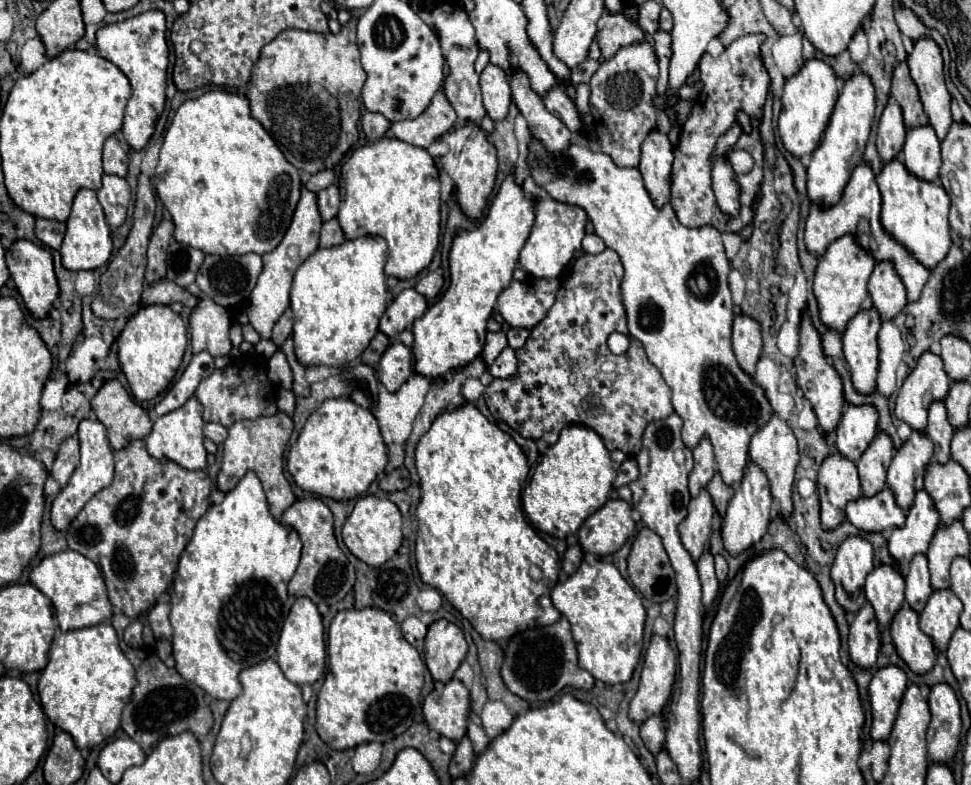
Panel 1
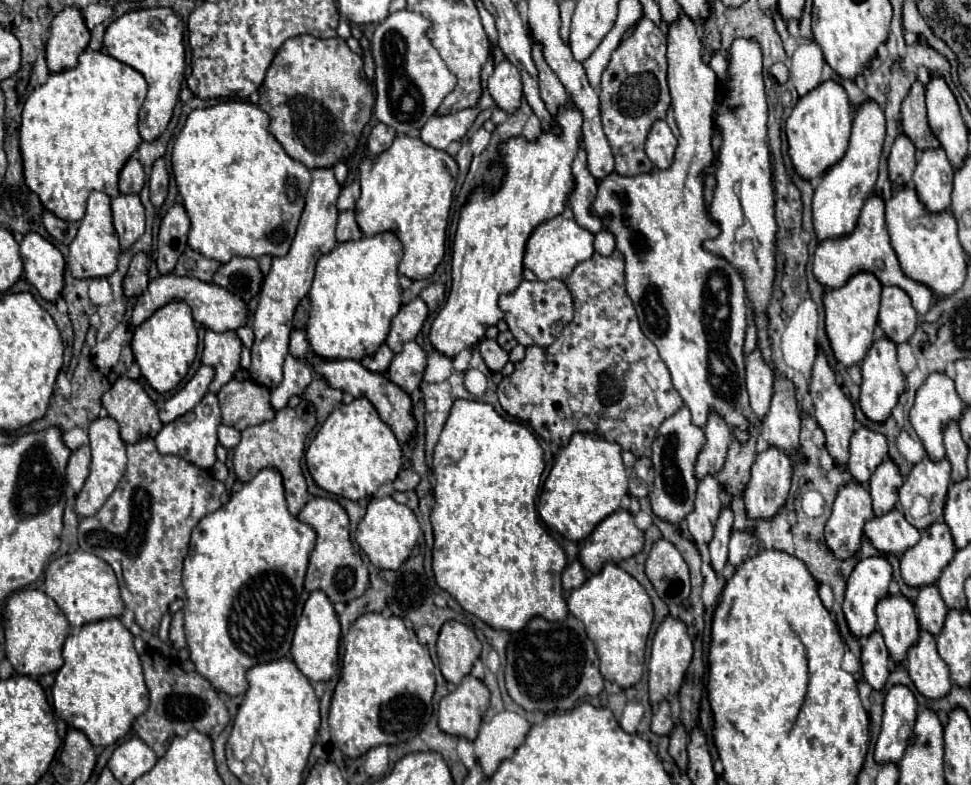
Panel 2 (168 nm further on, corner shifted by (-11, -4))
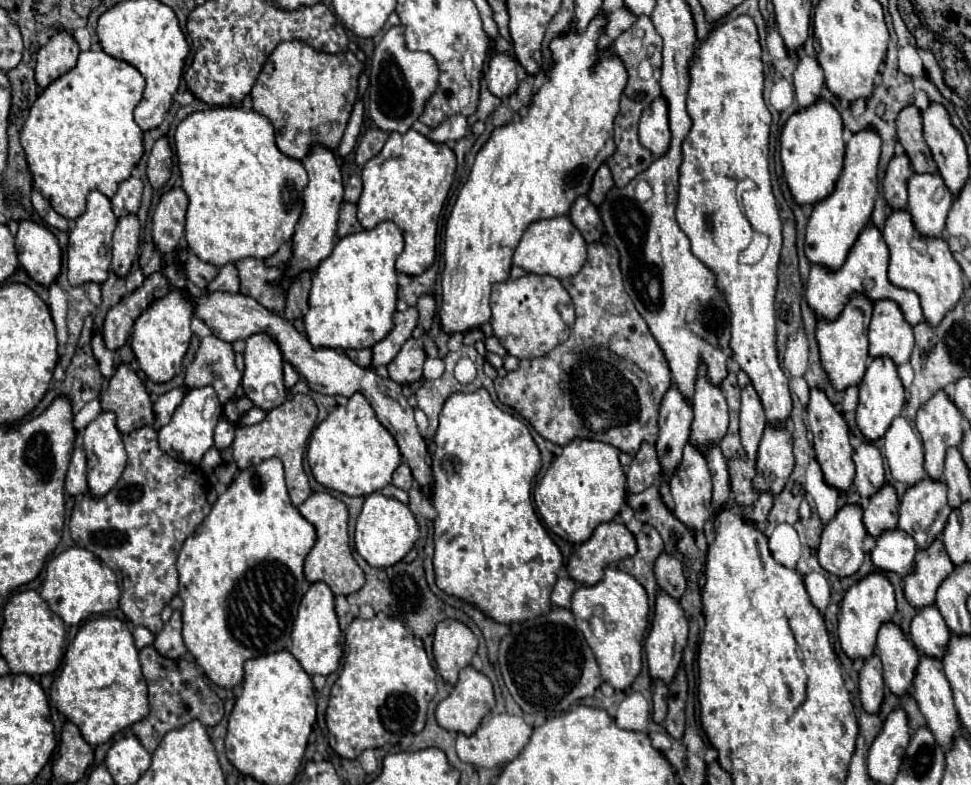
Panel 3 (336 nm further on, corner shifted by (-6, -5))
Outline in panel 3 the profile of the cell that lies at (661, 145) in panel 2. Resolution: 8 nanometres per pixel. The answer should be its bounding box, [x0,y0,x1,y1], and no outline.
[640,97,670,157]

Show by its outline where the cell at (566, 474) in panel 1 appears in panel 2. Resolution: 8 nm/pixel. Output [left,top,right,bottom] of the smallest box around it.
[539,432,629,540]

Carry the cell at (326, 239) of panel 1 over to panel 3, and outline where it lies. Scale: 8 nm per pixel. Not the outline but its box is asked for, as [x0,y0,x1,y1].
[338,203,362,237]

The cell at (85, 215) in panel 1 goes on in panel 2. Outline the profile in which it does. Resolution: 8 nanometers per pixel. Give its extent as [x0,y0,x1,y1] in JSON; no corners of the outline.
[69,192,119,278]

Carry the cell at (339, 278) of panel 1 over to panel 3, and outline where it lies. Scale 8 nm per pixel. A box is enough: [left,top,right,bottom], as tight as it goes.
[304,221,402,349]

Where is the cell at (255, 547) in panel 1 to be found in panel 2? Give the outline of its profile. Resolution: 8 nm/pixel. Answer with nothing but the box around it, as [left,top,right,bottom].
[183,468,315,696]

